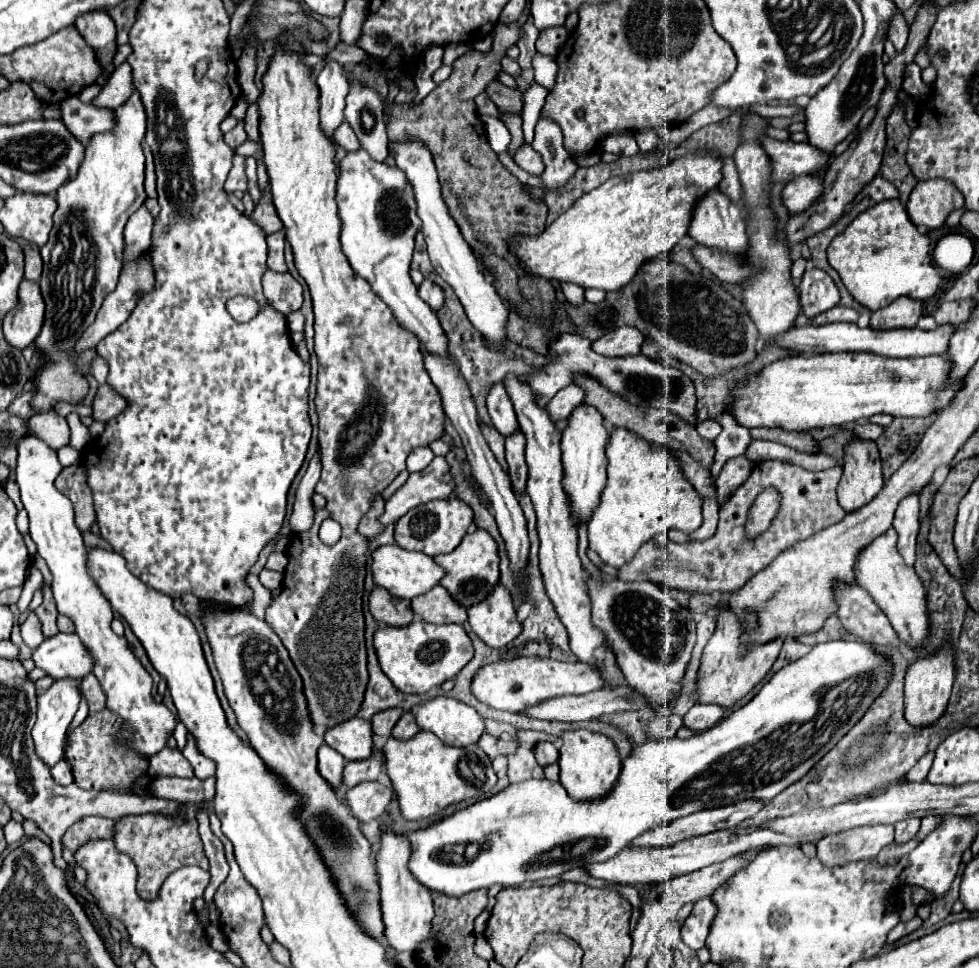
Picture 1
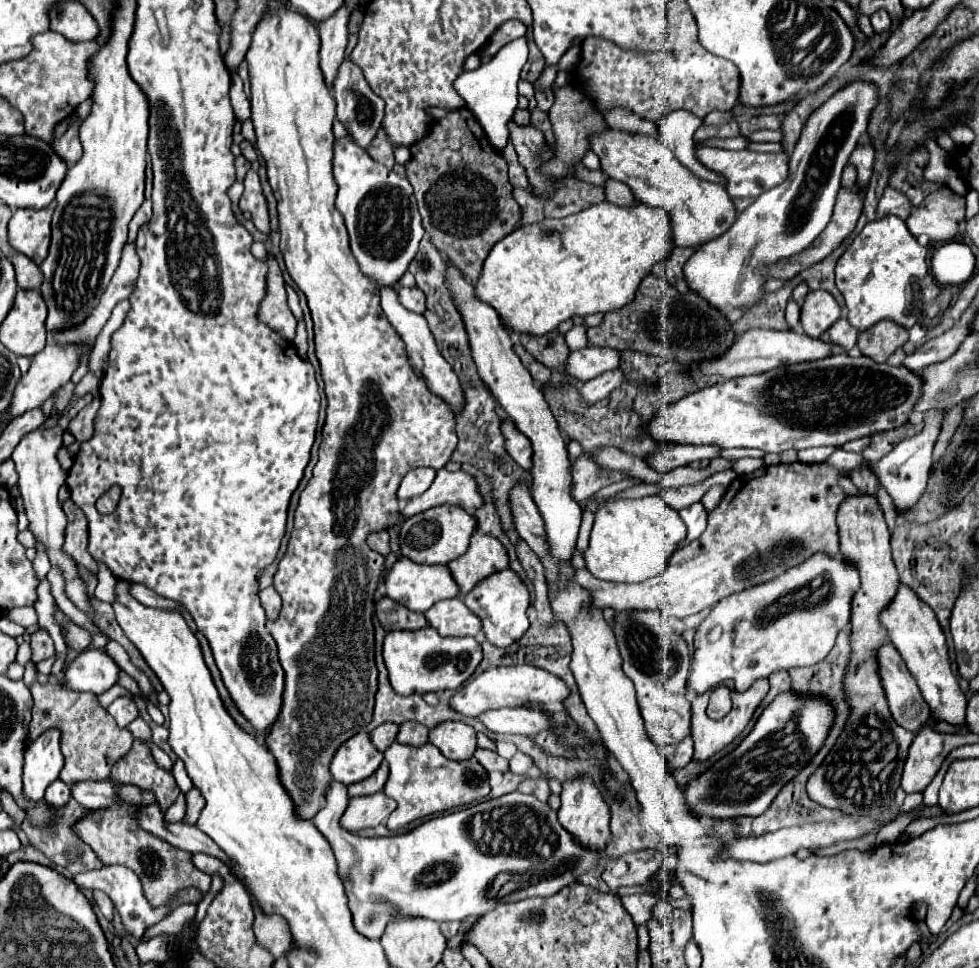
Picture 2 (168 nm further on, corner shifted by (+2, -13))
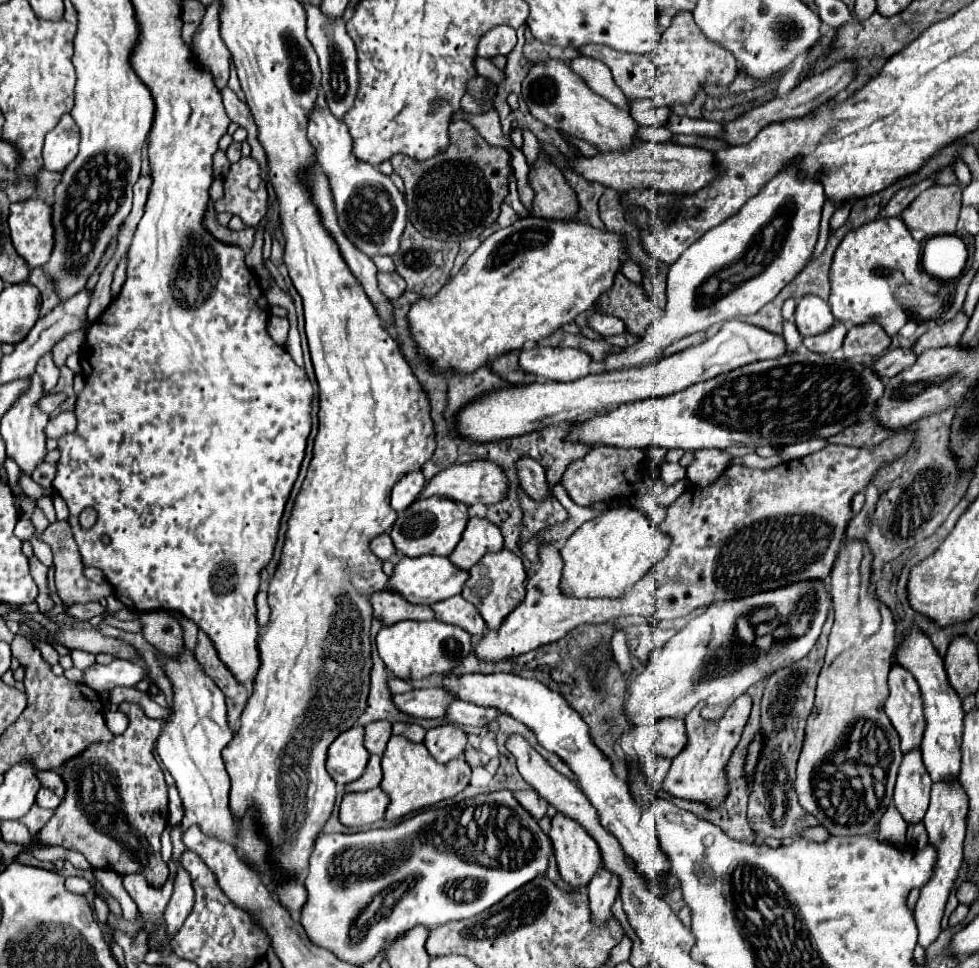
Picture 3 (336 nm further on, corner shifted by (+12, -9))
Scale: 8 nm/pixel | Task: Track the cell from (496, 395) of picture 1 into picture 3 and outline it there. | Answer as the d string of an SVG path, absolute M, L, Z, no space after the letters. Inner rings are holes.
M522 455L516 461L516 469L518 469L518 477L520 477L520 485L524 487L524 491L532 497L532 499L546 499L548 493L548 483L544 477L544 469L538 461L534 461L528 455Z

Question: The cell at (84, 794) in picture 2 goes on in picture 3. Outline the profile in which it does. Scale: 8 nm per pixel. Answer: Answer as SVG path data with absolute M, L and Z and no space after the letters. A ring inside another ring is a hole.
M40 771L40 781L42 781L42 787L48 787L52 791L56 791L56 795L60 795L64 799L66 795L66 783L64 783L64 777L56 771Z

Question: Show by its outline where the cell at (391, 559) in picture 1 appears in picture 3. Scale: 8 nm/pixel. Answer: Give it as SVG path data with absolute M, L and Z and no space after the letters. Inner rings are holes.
M402 557L390 575L390 591L400 593L406 601L414 605L432 605L436 601L448 599L462 591L464 581L468 579L468 571L456 569L448 557Z

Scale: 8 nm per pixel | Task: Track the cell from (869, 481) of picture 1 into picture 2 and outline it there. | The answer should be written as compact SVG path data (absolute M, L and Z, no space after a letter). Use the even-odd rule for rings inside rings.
M870 495L862 497L846 497L838 509L838 527L840 527L840 555L842 559L858 569L860 575L860 587L852 597L852 633L850 633L850 663L846 667L846 675L842 679L844 683L844 699L850 707L850 717L846 721L844 731L836 739L836 745L832 751L826 755L826 761L822 761L820 769L816 769L808 783L806 783L806 793L814 803L828 807L828 809L838 809L848 817L858 817L858 813L882 813L886 805L894 805L894 795L900 787L900 777L906 761L906 753L910 749L910 741L914 741L914 733L902 729L890 715L886 695L882 689L882 681L878 677L878 659L876 653L882 645L890 643L890 637L886 629L880 623L880 613L890 605L898 591L898 573L892 563L892 553L890 553L890 533L884 521L884 513L878 507L876 499Z

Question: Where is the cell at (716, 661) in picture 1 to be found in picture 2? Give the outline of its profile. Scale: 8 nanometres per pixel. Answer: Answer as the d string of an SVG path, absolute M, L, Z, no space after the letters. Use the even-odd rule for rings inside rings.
M760 679L758 683L754 683L746 693L732 693L732 711L722 719L722 721L712 721L708 715L706 715L706 710L709 704L710 695L712 689L700 697L696 697L692 701L692 741L694 741L694 761L708 761L712 755L716 755L718 751L722 751L724 747L728 747L744 729L746 725L750 723L754 711L758 709L758 705L762 703L762 699L766 697L768 693L768 679Z

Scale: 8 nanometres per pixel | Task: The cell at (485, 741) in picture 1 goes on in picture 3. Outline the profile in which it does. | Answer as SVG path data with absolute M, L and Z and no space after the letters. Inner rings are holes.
M468 747L468 749L464 751L464 759L468 761L468 765L470 765L470 767L486 765L486 763L490 761L490 757L488 757L486 753L482 753L482 751L478 751L478 749L472 749L472 747Z

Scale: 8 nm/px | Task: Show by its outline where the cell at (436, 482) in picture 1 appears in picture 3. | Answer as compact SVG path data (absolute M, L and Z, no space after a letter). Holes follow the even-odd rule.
M470 461L470 463L462 463L462 465L452 465L444 471L440 471L436 477L432 477L428 481L428 485L422 489L422 493L418 495L418 499L426 499L432 495L460 501L468 507L472 507L476 503L492 505L506 497L506 477L504 477L502 469L490 461Z

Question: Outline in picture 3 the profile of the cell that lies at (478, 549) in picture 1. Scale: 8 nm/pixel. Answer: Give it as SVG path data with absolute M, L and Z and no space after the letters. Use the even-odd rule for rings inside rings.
M472 517L466 525L466 531L456 545L456 549L450 553L450 561L462 569L470 571L472 565L476 565L486 553L498 553L504 549L504 541L500 535L500 529L490 523L488 519Z

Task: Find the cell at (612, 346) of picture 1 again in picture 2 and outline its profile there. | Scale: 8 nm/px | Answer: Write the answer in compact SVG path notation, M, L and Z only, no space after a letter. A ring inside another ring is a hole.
M586 347L586 349L570 351L566 365L564 365L564 373L572 379L586 383L604 371L616 369L618 363L620 363L620 357L616 349Z

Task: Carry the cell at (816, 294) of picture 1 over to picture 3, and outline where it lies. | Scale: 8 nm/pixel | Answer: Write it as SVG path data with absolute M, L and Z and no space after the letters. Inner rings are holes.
M804 295L798 301L794 317L796 317L796 327L802 337L824 333L836 323L834 315L830 313L830 305L822 301L818 295Z

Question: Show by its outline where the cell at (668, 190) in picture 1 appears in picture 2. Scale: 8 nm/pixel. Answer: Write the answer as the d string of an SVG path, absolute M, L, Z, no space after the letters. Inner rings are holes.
M600 203L564 219L544 219L522 225L500 239L488 253L482 273L474 283L474 297L494 307L502 325L510 333L530 333L534 337L546 335L566 319L588 317L594 313L616 311L634 299L634 293L646 273L672 253L670 221L662 209L650 209L638 203L632 209Z

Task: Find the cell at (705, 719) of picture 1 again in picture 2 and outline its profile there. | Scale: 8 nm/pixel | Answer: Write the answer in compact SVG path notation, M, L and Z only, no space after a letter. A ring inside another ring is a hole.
M686 737L684 741L676 743L676 745L668 745L662 749L662 755L666 757L666 761L672 765L672 769L680 769L684 765L690 763L692 759L692 737Z

